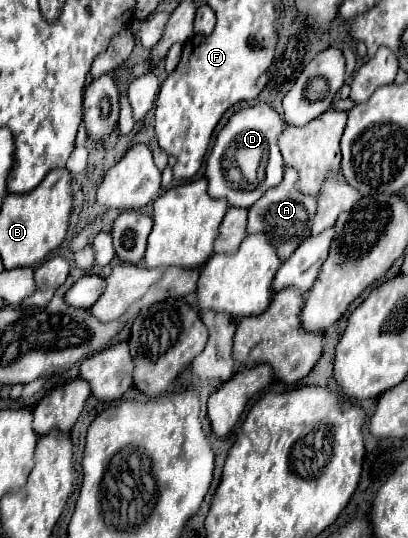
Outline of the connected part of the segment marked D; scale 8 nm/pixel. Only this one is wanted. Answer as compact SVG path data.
M267 104L247 106L235 112L225 128L219 132L215 146L207 158L207 182L213 198L227 198L231 206L253 206L271 186L277 186L283 178L283 158L277 146L277 138L283 132L285 122L277 110Z

